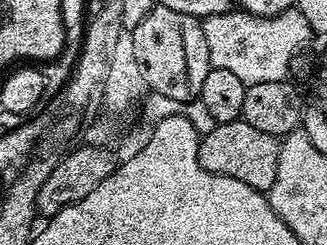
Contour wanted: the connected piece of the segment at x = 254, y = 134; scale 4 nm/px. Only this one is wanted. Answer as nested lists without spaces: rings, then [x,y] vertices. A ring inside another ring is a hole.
[[[243,118],[225,124],[216,124],[208,133],[205,131],[201,135],[198,146],[198,162],[208,172],[226,178],[234,178],[238,182],[246,182],[246,186],[267,193],[268,188],[274,186],[274,177],[278,174],[278,154],[280,153],[280,140],[277,137],[272,137],[272,135],[271,131],[249,124]]]

